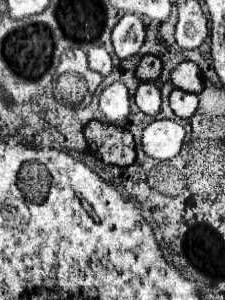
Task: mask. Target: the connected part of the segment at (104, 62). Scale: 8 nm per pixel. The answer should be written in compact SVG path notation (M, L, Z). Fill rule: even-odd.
M91 48L87 52L87 58L89 58L89 68L97 70L103 76L107 76L113 70L111 56L109 56L109 52L105 48Z

